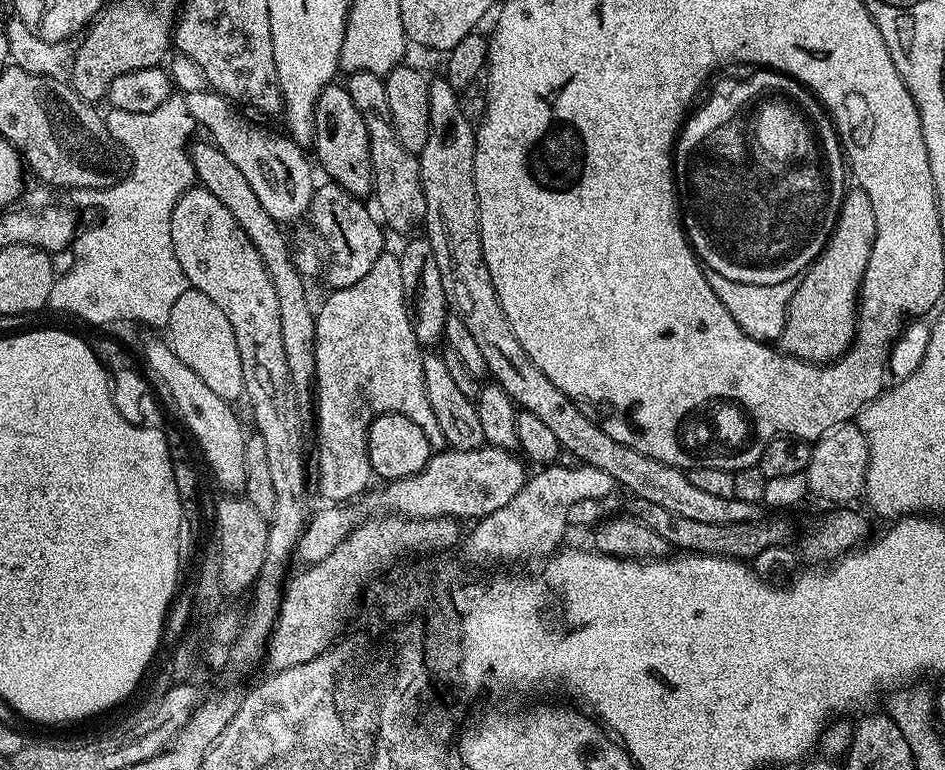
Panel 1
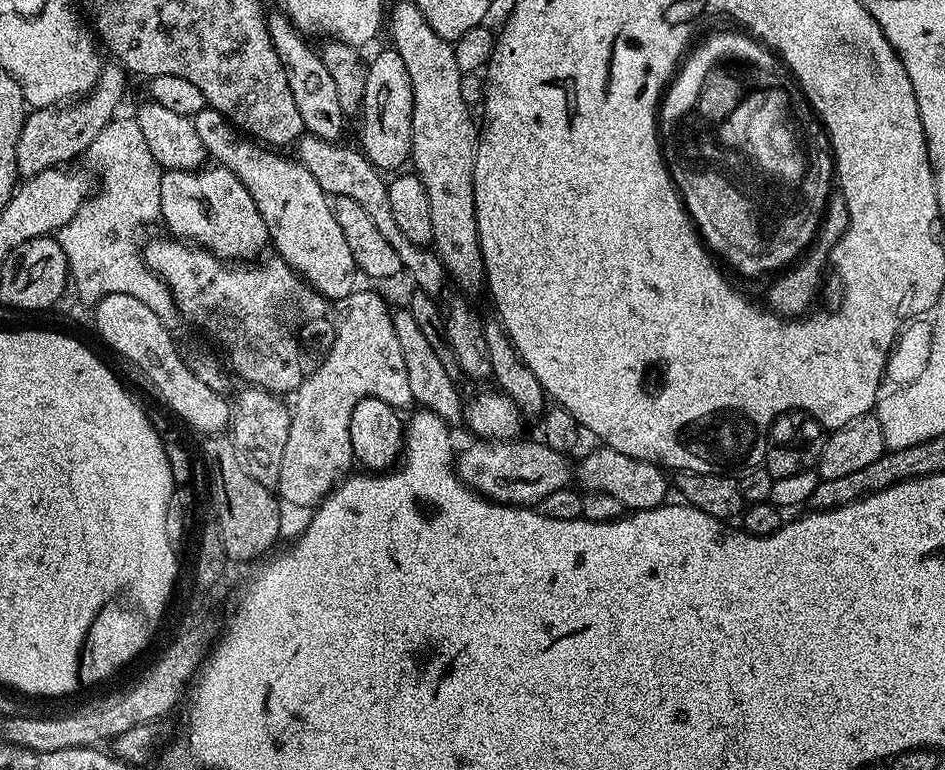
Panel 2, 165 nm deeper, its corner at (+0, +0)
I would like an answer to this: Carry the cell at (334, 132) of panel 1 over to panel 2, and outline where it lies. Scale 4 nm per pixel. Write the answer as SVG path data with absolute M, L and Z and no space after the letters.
M272 10L267 13L270 42L274 42L274 50L282 62L282 70L286 70L286 82L290 86L290 94L294 94L294 106L298 106L298 114L302 114L304 131L307 135L317 136L333 142L341 139L346 117L342 106L338 106L338 93L334 87L334 77L326 70L326 62L322 62L319 51L311 48L303 33L297 31L294 22L285 12Z

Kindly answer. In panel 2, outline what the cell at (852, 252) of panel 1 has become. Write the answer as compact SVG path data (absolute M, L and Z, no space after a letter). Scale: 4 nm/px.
M839 190L833 191L828 198L828 206L824 209L824 218L820 222L820 229L816 237L812 239L806 251L789 267L781 271L775 277L776 280L768 288L767 307L781 318L800 318L805 315L817 303L818 293L822 288L822 281L826 276L828 267L828 255L834 250L838 238L848 225L848 211L846 210L846 198Z

